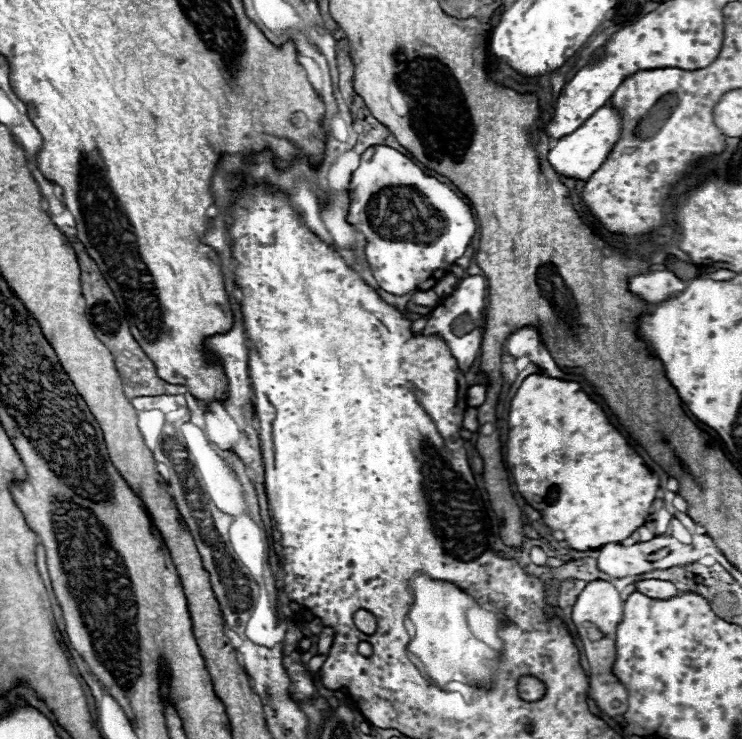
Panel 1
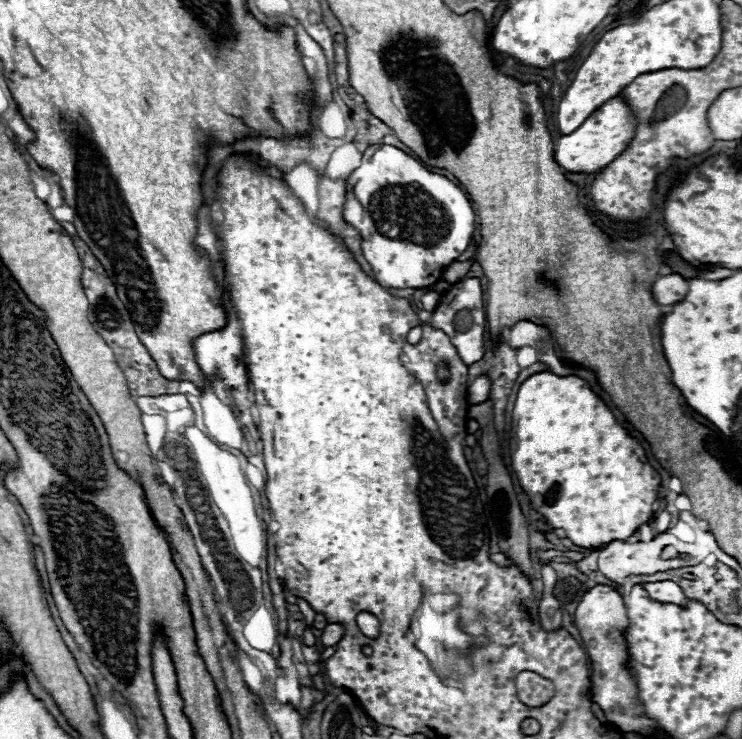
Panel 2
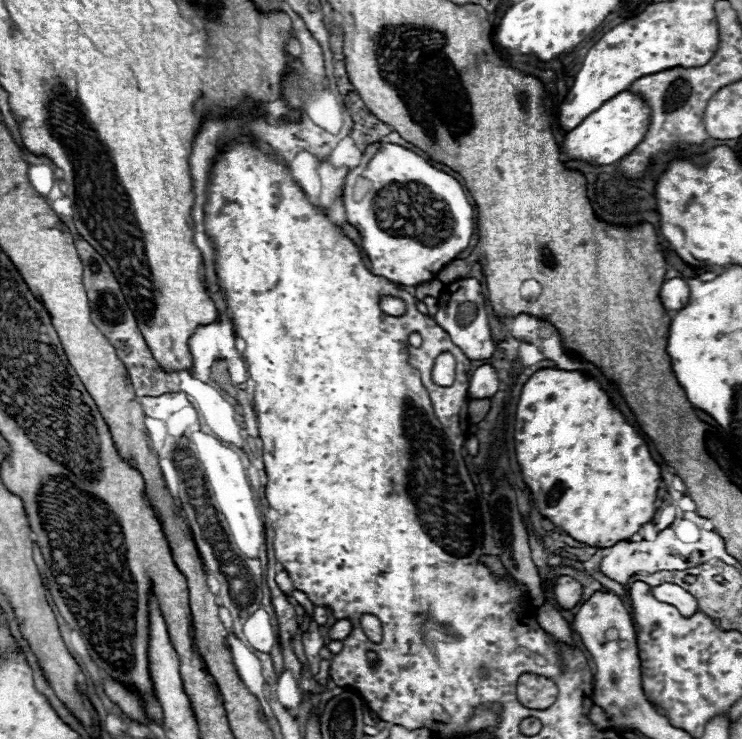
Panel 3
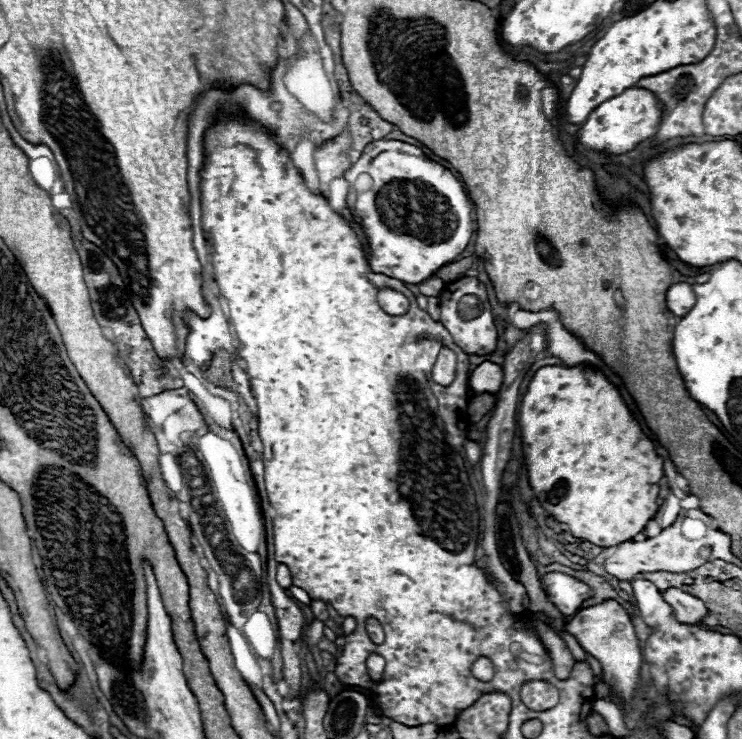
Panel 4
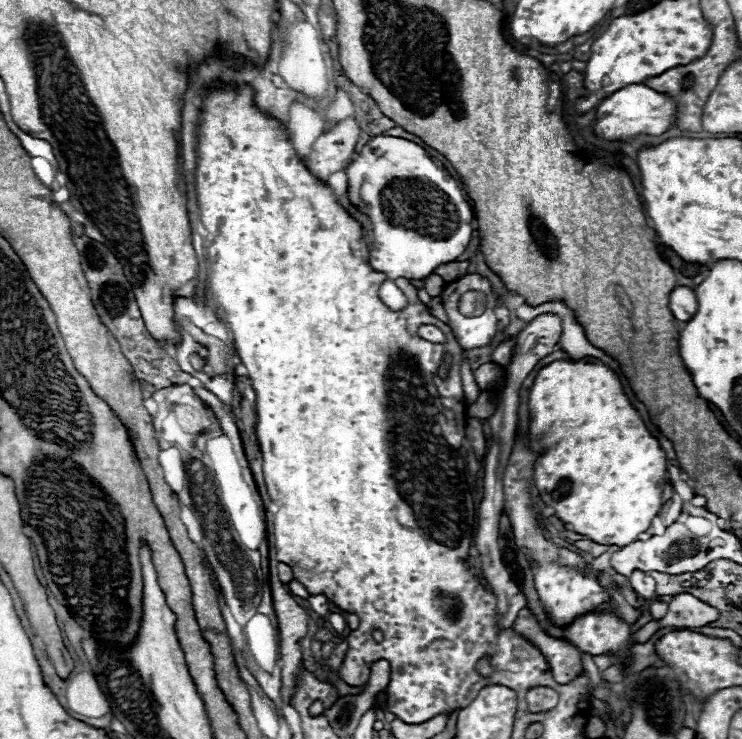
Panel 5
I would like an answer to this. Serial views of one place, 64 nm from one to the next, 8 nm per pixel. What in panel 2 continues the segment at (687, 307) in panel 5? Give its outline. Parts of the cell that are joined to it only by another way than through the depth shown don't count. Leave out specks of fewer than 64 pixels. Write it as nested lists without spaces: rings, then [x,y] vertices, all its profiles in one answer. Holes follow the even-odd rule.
[[[678,274],[658,276],[652,284],[652,298],[664,306],[680,302],[686,296],[686,292],[688,292],[688,282]]]

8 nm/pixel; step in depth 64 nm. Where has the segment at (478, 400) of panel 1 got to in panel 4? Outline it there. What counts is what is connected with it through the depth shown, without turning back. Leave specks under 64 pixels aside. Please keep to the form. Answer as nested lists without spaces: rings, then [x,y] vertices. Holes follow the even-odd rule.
[[[482,362],[472,374],[470,374],[470,388],[474,394],[496,394],[502,386],[504,372],[494,362]]]

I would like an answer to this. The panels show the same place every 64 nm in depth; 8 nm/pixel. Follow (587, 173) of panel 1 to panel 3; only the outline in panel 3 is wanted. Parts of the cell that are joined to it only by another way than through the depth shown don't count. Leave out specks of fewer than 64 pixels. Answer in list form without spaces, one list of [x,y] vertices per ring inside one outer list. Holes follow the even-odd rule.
[[[628,90],[620,92],[620,96],[606,100],[580,126],[576,126],[572,132],[566,134],[562,142],[562,152],[570,160],[582,160],[592,166],[612,164],[620,160],[624,154],[628,154],[644,138],[646,128],[648,128],[648,116],[650,116],[650,110],[638,96],[634,96]]]

